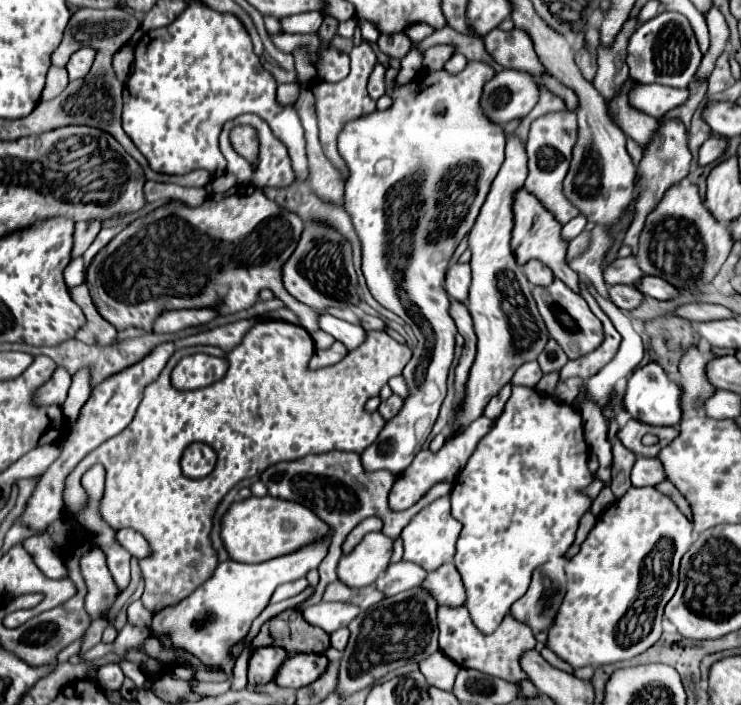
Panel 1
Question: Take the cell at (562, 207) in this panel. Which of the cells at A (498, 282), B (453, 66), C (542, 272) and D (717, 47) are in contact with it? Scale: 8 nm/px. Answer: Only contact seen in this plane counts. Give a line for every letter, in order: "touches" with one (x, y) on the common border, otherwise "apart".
A: touches (527, 164)
B: apart
C: apart
D: apart

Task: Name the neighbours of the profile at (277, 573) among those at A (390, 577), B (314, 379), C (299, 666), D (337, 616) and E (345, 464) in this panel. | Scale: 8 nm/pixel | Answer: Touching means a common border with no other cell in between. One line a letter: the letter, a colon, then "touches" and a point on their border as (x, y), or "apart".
A: apart
B: touches (190, 593)
C: apart
D: apart
E: touches (327, 550)

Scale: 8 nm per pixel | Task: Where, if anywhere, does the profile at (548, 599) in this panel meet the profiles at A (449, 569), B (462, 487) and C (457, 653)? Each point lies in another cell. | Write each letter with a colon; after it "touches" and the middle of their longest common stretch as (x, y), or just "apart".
A: apart
B: touches (531, 578)
C: touches (521, 621)

